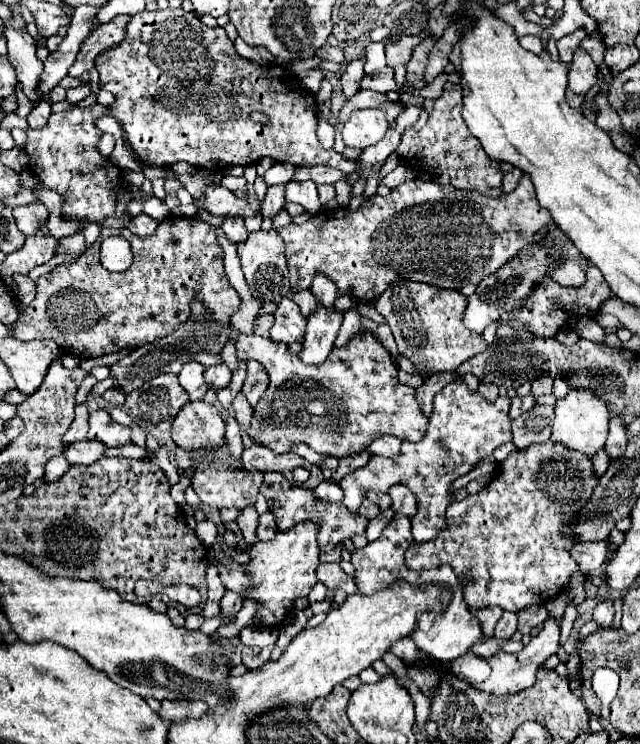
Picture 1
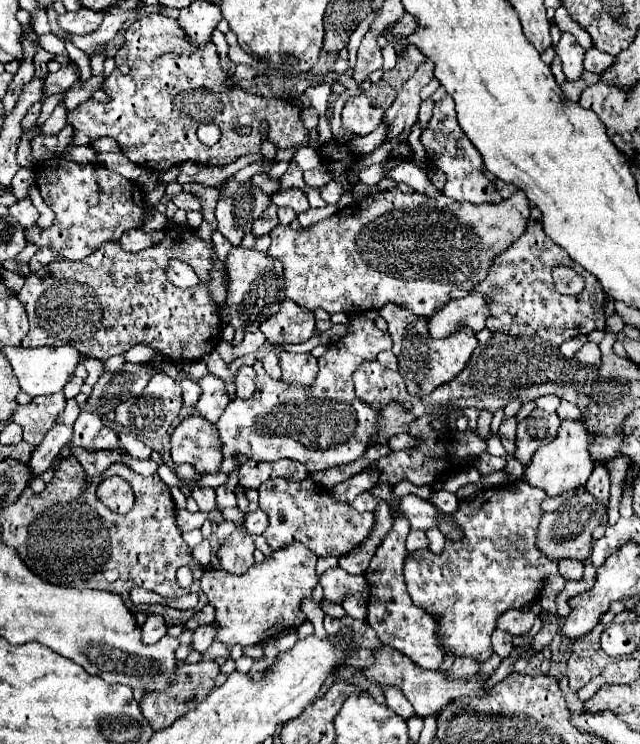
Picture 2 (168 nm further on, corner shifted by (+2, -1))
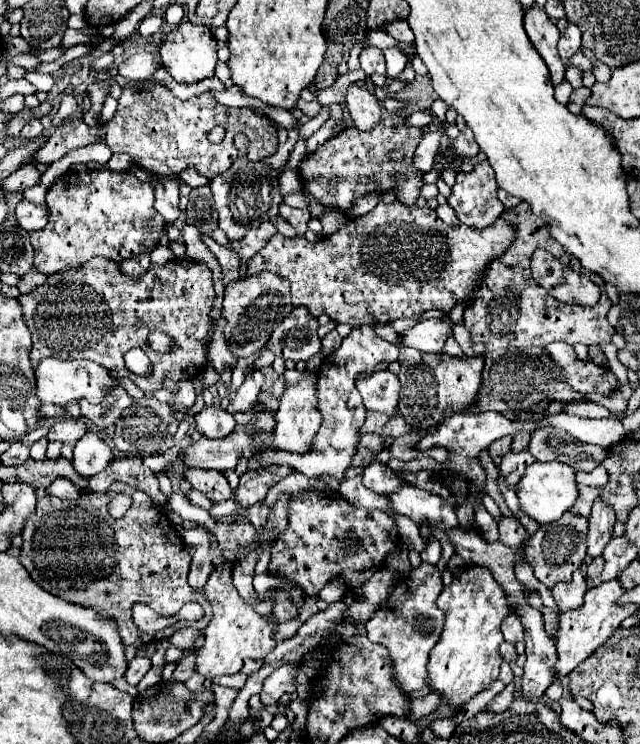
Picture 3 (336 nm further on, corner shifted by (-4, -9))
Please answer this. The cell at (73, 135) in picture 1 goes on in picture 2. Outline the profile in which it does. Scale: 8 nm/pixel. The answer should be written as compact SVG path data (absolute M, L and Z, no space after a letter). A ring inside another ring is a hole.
M59 157L38 162L34 172L41 197L55 211L55 223L45 231L39 231L35 225L25 229L29 243L53 247L57 253L61 253L61 257L79 261L91 255L101 243L119 239L123 231L143 225L147 213L143 191L133 181L111 173L99 163L75 163Z

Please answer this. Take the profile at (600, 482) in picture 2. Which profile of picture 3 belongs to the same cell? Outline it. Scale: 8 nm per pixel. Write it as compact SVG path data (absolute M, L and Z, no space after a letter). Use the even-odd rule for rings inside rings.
M595 501L591 517L589 517L589 531L587 531L587 555L599 557L605 545L611 541L611 529L615 525L613 509L605 505L605 501Z

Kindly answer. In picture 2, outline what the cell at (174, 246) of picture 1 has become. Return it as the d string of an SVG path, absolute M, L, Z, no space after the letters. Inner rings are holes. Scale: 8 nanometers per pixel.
M171 225L165 229L165 237L153 245L151 249L143 249L139 253L127 253L117 241L103 243L95 253L87 255L81 261L53 261L39 271L31 271L25 277L25 285L17 295L19 301L27 309L29 317L29 333L21 341L23 347L57 347L57 345L71 345L83 357L93 359L109 359L113 355L123 355L131 345L149 343L155 349L163 351L175 363L199 361L207 353L215 349L221 335L221 315L219 307L213 301L213 295L207 287L211 279L211 263L213 263L213 245L201 239L195 229ZM169 259L185 261L193 267L199 277L197 287L181 289L167 281L165 267Z

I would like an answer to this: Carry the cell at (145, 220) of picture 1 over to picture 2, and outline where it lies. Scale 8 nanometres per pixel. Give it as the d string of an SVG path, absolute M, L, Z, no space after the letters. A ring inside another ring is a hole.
M137 227L137 229L129 229L127 233L123 233L123 237L119 239L119 243L121 243L123 249L137 253L141 249L147 249L147 247L159 243L161 237L163 237L163 231L149 231L147 233L141 227Z

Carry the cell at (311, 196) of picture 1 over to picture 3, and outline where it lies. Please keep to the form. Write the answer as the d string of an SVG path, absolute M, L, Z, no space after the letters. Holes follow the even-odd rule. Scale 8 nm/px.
M281 203L279 215L281 215L287 223L291 223L291 225L295 227L297 235L305 235L305 233L307 233L307 221L311 219L307 209L293 209L293 207L287 207L285 203Z

